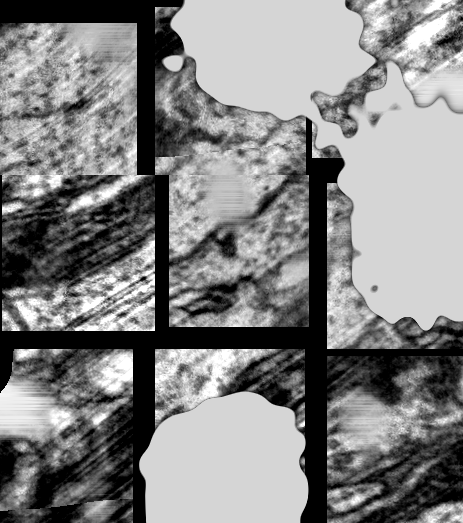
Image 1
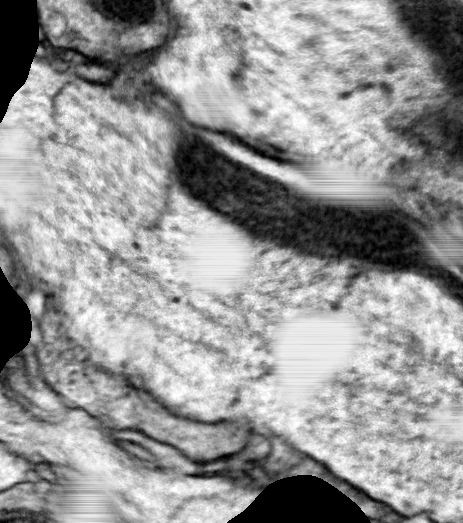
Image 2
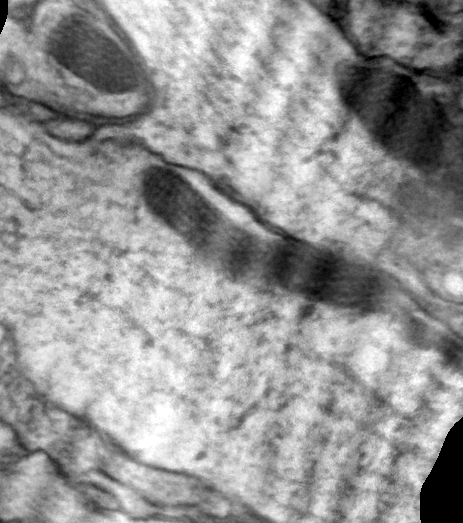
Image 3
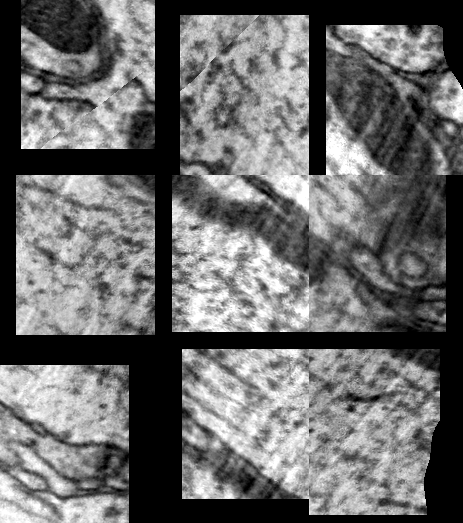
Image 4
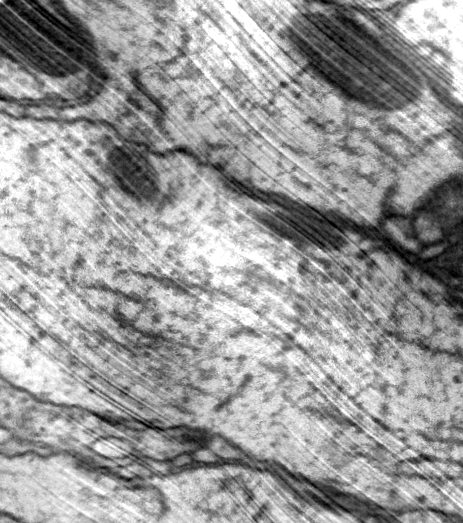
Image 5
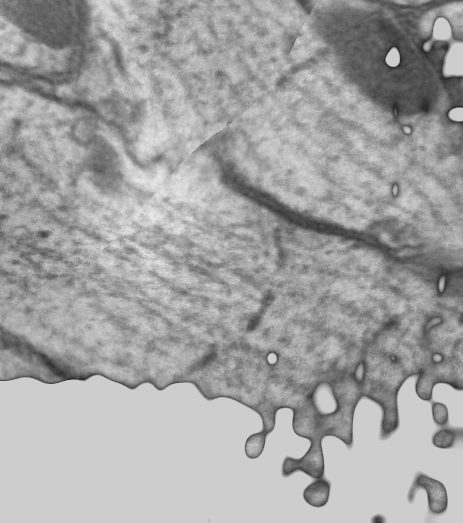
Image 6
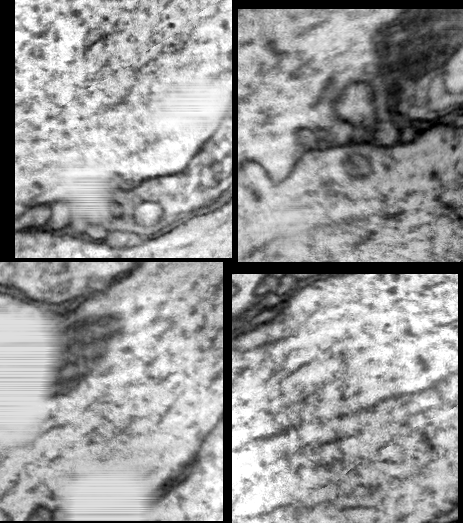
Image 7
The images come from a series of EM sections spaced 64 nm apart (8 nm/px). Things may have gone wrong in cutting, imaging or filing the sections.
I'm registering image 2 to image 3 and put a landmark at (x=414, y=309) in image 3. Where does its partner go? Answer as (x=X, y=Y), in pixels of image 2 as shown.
(x=447, y=262)

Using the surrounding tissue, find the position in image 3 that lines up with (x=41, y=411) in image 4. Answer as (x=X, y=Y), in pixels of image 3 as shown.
(x=113, y=425)

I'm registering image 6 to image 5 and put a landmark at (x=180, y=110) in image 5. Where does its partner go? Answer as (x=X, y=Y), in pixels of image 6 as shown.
(x=156, y=108)

